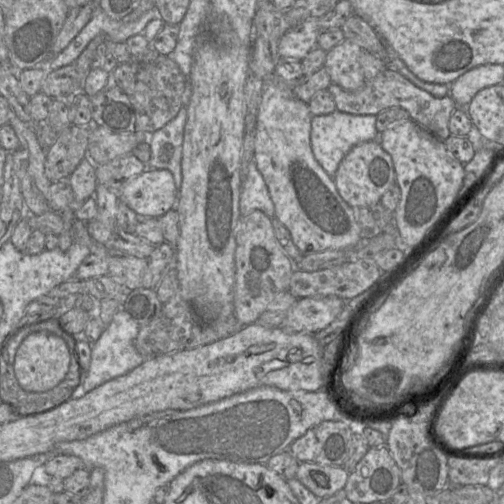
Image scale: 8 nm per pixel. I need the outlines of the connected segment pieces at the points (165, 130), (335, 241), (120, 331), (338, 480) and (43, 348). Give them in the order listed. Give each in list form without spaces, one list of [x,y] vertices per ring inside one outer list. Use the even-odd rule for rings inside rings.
[[[182,106],[174,119],[147,138],[151,148],[151,156],[147,168],[169,170],[179,194],[182,182],[182,145],[184,127],[187,120],[187,106]]]
[[[272,77],[266,84],[258,108],[255,129],[254,161],[261,173],[275,207],[275,216],[290,232],[303,255],[325,250],[346,249],[361,238],[356,210],[339,195],[333,179],[315,159],[310,141],[311,119],[307,103],[295,97],[293,88]]]
[[[119,303],[118,310],[111,323],[104,328],[99,339],[91,346],[91,361],[87,372],[82,372],[82,382],[74,391],[71,399],[79,399],[96,387],[116,377],[127,374],[141,365],[146,358],[135,348],[134,341],[139,332],[137,322],[123,310],[123,303]]]
[[[300,462],[296,479],[320,499],[335,495],[344,489],[348,480],[342,466],[325,466],[313,462]]]
[[[40,331],[27,336],[17,349],[13,363],[20,387],[27,392],[46,392],[60,384],[68,373],[70,354],[66,342],[56,334]]]

